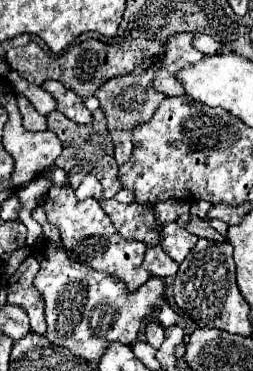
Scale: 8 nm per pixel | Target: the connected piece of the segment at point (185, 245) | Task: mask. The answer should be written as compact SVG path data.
M176 223L162 225L162 231L160 231L160 245L176 263L182 263L182 259L188 255L188 251L196 245L196 239L198 239L196 235L188 233L186 229L178 227Z

